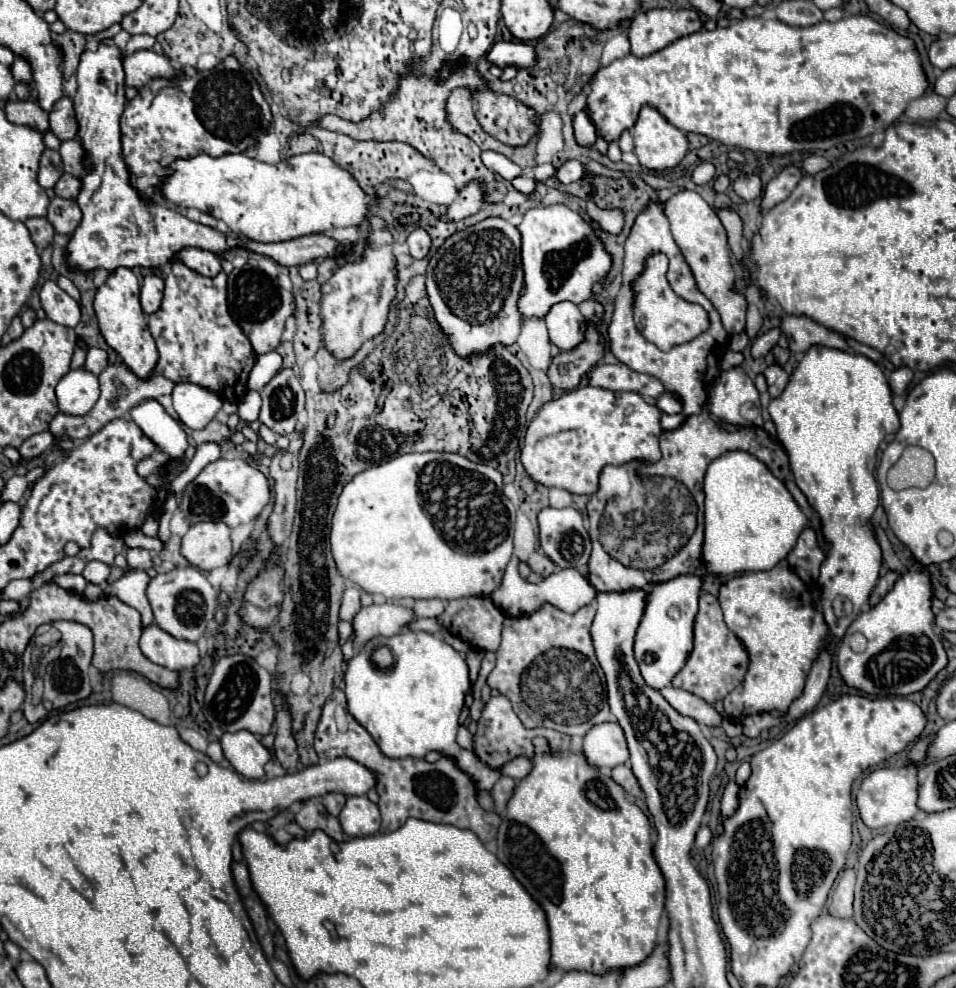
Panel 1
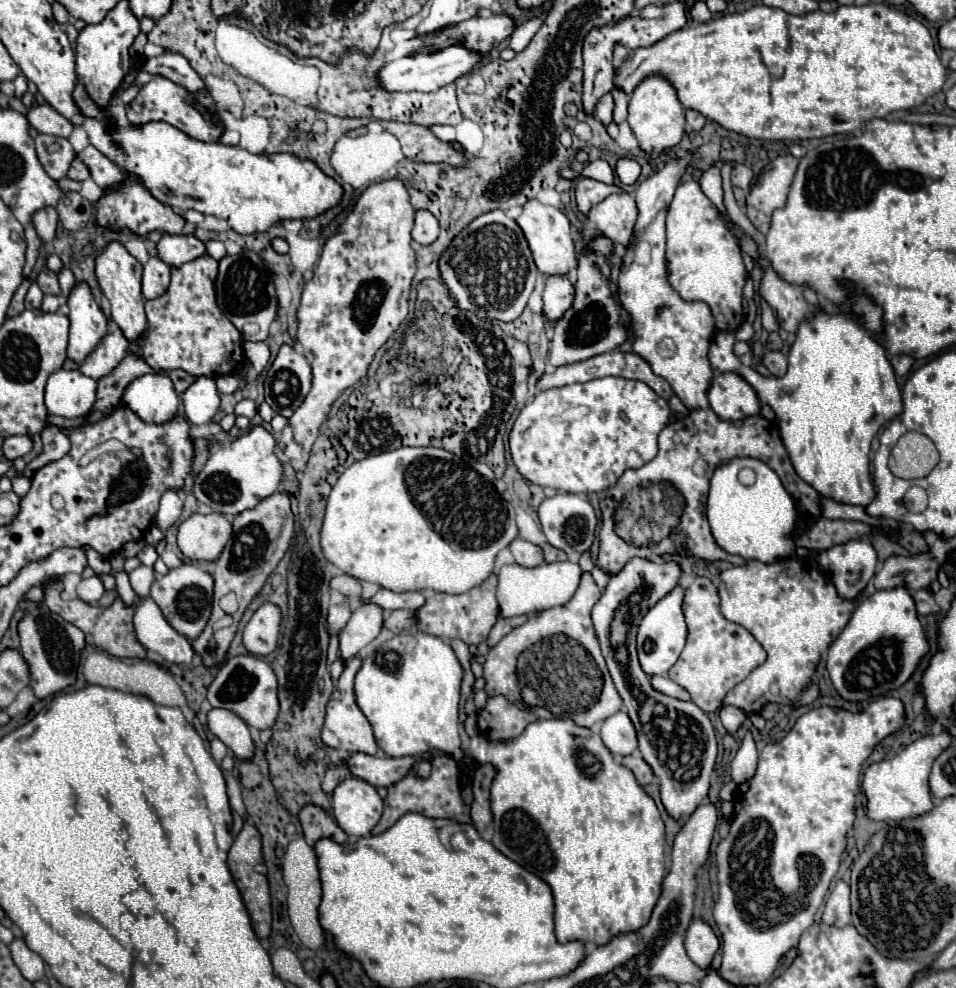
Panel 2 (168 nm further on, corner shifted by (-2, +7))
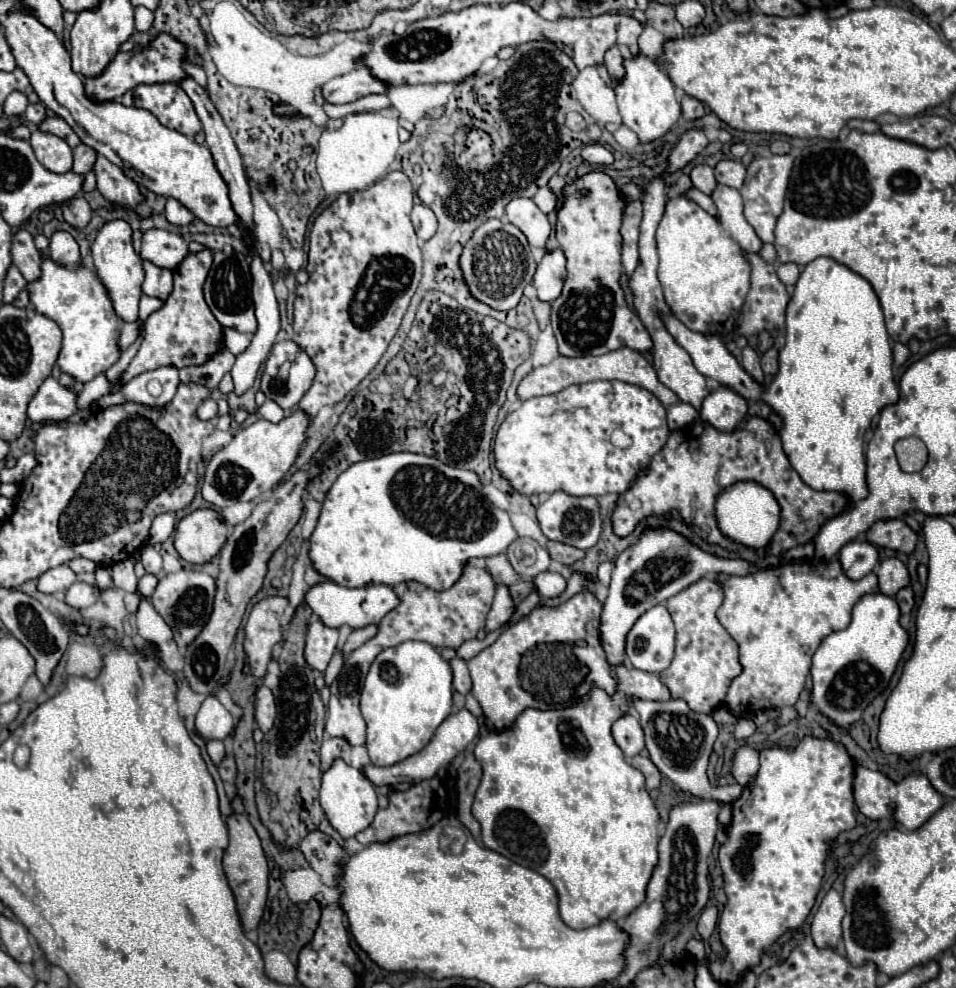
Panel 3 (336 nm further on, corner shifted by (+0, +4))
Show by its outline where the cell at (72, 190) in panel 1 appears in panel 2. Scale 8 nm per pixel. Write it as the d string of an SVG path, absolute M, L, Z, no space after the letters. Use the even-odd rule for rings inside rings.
M74 158L72 166L70 166L70 170L68 170L68 178L70 178L70 180L78 180L78 182L82 182L82 180L86 180L88 176L90 176L88 168L86 168L78 158Z

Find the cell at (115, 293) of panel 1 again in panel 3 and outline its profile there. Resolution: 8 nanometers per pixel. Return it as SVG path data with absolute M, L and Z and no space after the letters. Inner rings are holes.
M122 219L104 223L98 229L96 239L92 243L92 257L94 257L96 273L98 273L98 277L102 279L102 283L106 285L106 289L110 293L116 315L124 321L136 321L138 319L138 301L140 301L140 295L142 295L144 271L142 271L142 259L132 247L130 225Z

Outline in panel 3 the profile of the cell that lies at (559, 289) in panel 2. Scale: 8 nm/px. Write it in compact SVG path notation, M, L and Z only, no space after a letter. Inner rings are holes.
M546 249L542 261L536 267L534 273L534 287L538 291L538 297L542 301L554 301L560 291L562 283L566 279L566 257L562 249Z

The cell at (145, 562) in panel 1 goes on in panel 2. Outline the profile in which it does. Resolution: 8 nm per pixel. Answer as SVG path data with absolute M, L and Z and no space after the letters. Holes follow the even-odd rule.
M146 544L146 546L138 552L138 560L140 560L144 566L154 566L154 562L158 560L158 554L156 554L154 546Z

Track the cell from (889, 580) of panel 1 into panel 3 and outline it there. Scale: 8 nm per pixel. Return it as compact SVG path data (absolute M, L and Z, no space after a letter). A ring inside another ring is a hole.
M890 557L890 559L884 559L878 569L876 569L876 575L878 575L878 581L880 581L880 591L884 595L896 595L898 589L902 587L908 587L910 585L910 575L908 575L908 569L906 565L896 559L896 557Z

